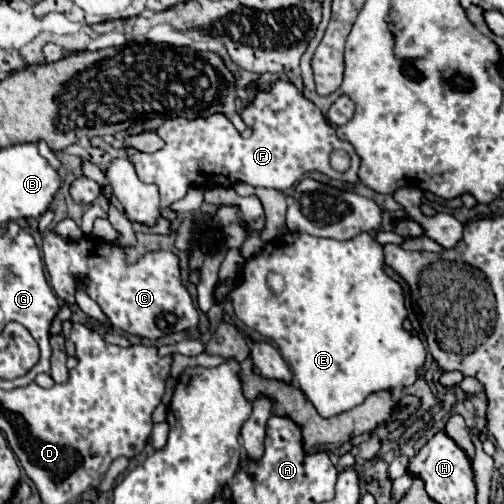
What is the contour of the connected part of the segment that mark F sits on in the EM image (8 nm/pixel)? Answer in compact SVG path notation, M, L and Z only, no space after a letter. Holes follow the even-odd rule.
M276 82L272 90L268 92L258 92L258 96L240 112L244 124L254 128L254 134L250 138L242 138L240 132L232 126L232 122L226 116L212 114L208 118L196 118L196 120L186 120L186 118L174 118L166 120L158 134L166 142L166 146L160 152L154 154L144 154L128 148L128 154L132 158L132 164L136 168L136 174L140 180L148 184L156 184L160 190L160 206L168 208L172 202L180 200L186 196L190 186L232 186L234 182L246 182L252 186L262 186L262 188L274 188L274 190L288 190L292 188L304 174L318 170L334 180L344 180L344 182L358 182L358 166L360 166L360 156L352 148L352 144L338 140L334 128L324 122L322 112L306 100L290 82ZM334 150L346 150L350 154L350 168L346 172L336 172L330 162L328 154Z

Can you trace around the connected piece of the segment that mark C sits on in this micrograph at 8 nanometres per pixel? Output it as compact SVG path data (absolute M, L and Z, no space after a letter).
M44 234L44 264L50 268L50 286L66 304L74 304L78 286L98 302L114 328L120 328L138 338L158 340L172 332L182 332L198 324L198 308L180 280L178 256L172 252L146 252L134 264L126 262L124 248L100 240L96 236L82 236L80 240L66 240L58 234Z

